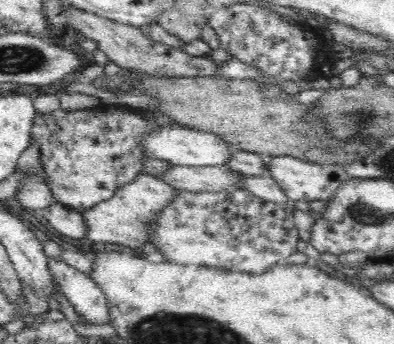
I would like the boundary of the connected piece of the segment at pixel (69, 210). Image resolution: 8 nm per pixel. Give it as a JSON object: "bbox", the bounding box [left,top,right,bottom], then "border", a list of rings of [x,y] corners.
{"bbox":[45,202,87,239],"border":[[[56,202],[46,212],[45,217],[60,234],[76,239],[87,237],[87,218],[79,210]]]}

